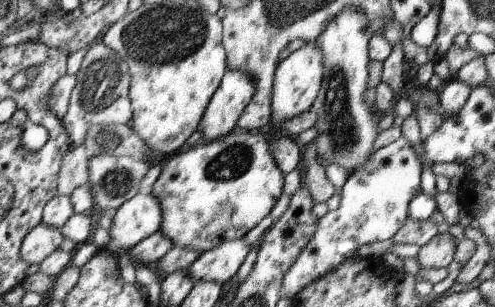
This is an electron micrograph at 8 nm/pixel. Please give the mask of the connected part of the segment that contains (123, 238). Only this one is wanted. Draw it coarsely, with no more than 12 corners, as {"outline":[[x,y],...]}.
{"outline":[[137,193],[109,217],[115,257],[161,227],[161,207]]}

